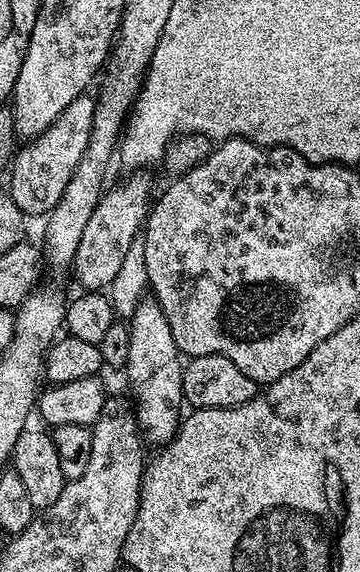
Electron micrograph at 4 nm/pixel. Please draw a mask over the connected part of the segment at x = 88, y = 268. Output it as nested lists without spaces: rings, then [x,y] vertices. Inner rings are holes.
[[[145,173],[131,174],[134,174],[131,178],[124,179],[119,186],[111,185],[103,193],[84,232],[80,232],[80,248],[76,248],[72,273],[78,277],[83,291],[102,292],[110,287],[112,280],[116,280],[116,272],[120,272],[120,264],[124,264],[124,256],[128,256],[128,248],[132,248],[132,240],[143,229],[152,202],[150,182],[142,175]]]

